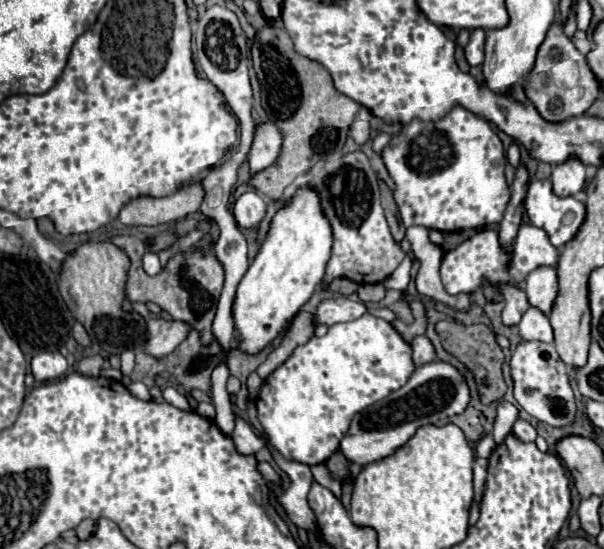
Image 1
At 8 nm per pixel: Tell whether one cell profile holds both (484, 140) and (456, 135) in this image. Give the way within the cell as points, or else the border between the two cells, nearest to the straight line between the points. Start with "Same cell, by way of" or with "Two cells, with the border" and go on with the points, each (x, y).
Same cell, by way of (485, 134)

